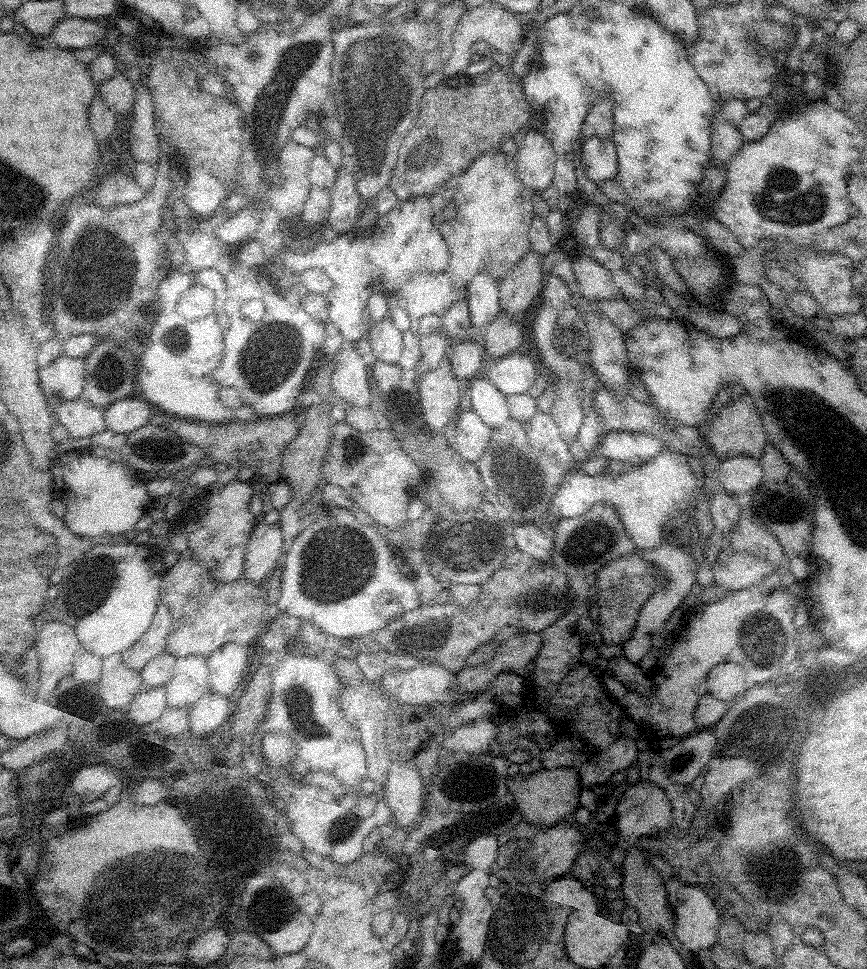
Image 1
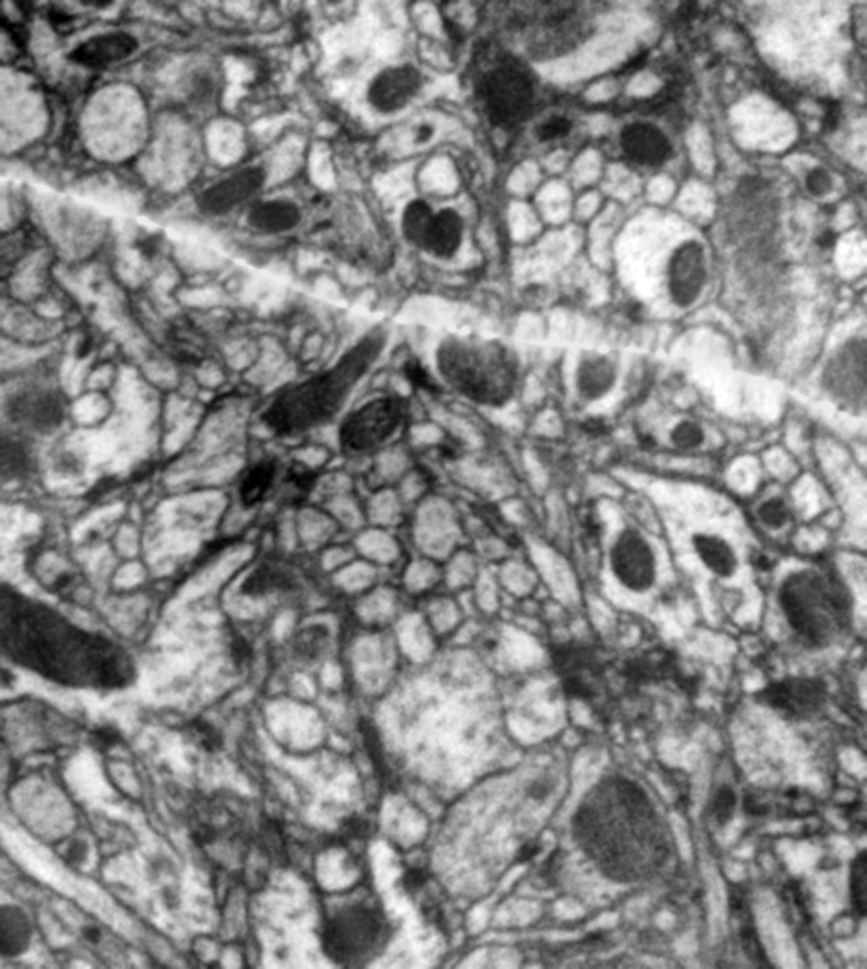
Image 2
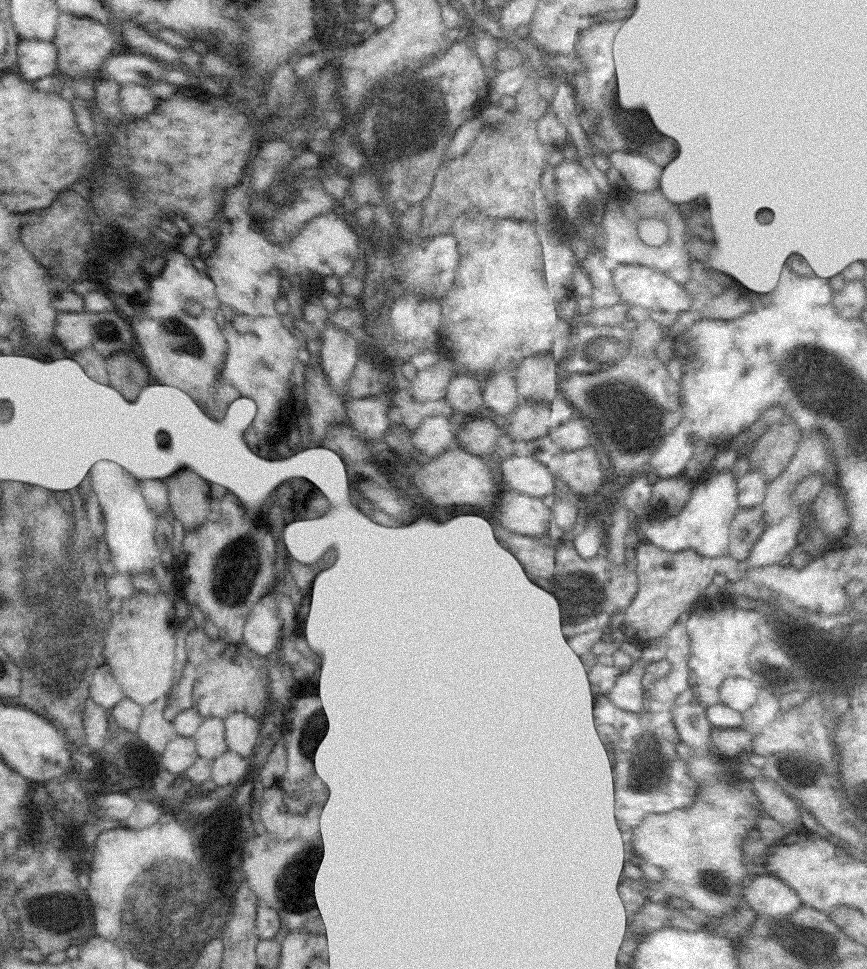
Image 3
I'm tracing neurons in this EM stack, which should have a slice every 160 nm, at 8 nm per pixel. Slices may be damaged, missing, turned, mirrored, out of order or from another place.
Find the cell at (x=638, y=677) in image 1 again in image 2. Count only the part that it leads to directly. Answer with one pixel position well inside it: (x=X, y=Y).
(x=104, y=303)

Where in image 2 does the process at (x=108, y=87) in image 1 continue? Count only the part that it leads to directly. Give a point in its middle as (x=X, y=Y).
(x=850, y=759)

